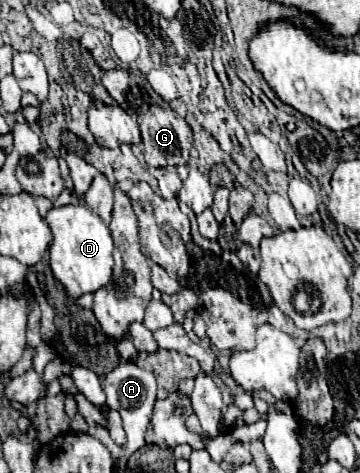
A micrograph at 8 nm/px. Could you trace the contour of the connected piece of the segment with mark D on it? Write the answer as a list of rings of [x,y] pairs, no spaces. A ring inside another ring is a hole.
[[[68,204],[52,208],[44,218],[54,234],[50,244],[50,268],[54,278],[64,286],[66,294],[80,298],[86,292],[96,292],[112,278],[112,236],[108,226],[86,204]]]

